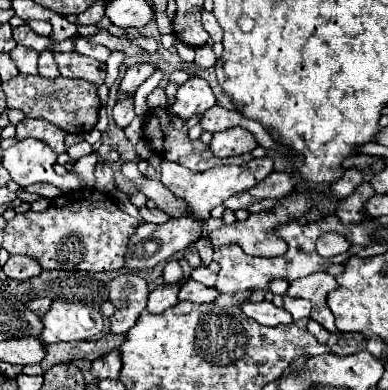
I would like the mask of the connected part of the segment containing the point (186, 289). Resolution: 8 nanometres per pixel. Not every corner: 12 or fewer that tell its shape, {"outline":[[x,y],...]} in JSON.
{"outline":[[187,280],[179,300],[215,302],[221,296],[217,288],[207,288]]}

